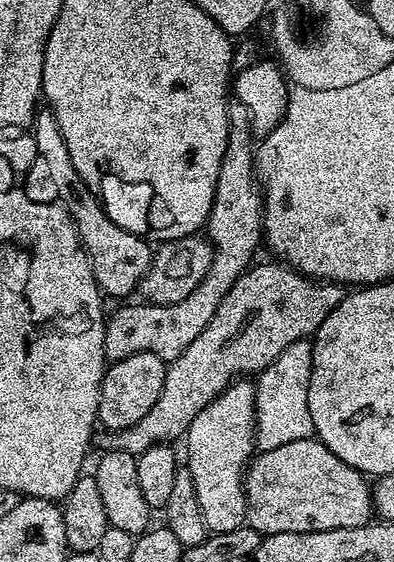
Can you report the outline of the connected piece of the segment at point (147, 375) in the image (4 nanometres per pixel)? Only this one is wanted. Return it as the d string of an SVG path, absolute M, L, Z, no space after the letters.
M152 352L129 354L129 358L114 361L104 371L99 384L98 423L109 432L120 432L129 426L137 426L137 422L141 422L141 418L153 410L157 398L161 398L167 366L168 361L157 358L157 354Z

